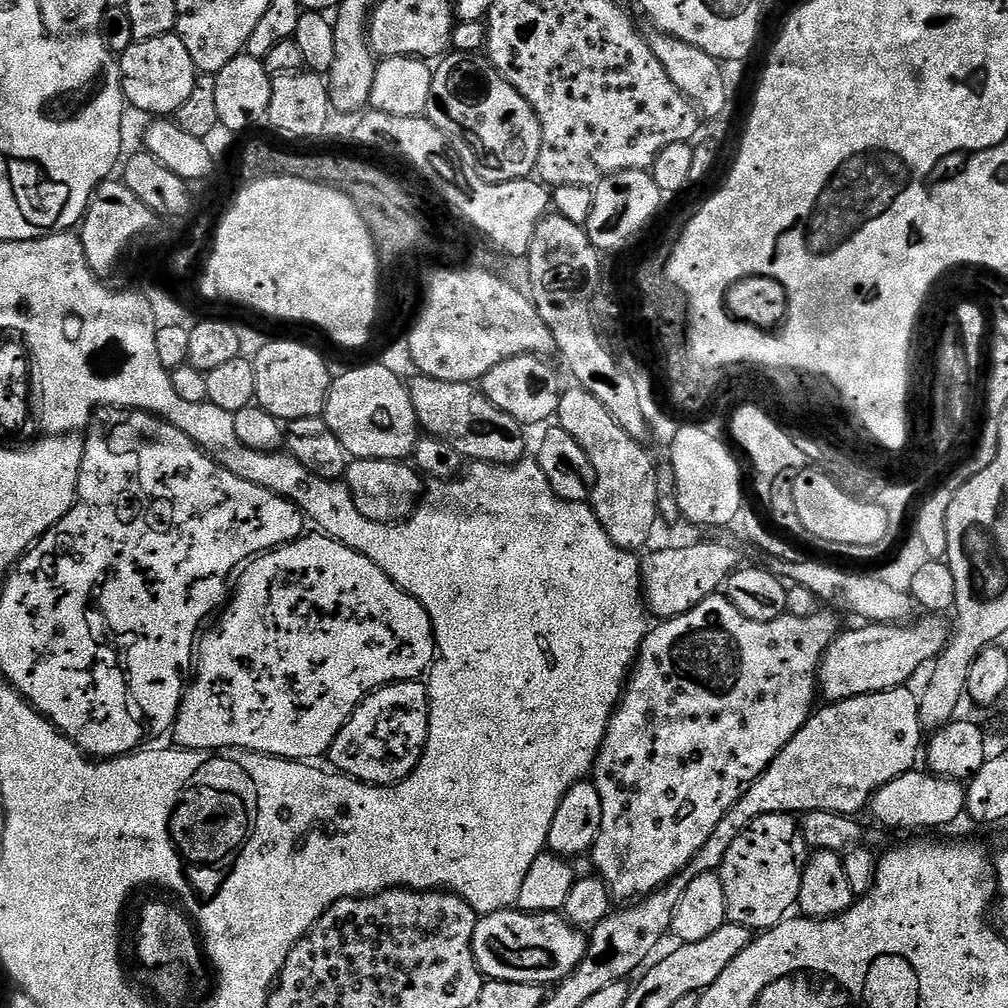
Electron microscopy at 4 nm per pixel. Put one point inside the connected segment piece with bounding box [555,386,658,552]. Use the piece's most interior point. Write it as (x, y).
(624, 497)

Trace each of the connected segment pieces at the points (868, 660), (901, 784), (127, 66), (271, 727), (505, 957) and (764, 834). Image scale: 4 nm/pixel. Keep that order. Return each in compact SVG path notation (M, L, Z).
M924 618L917 624L897 626L895 623L865 623L864 628L841 631L826 650L820 664L818 692L825 701L849 700L875 692L903 688L919 668L927 669L943 654L950 641L950 628L940 618Z
M913 770L879 788L870 801L870 813L888 828L944 828L965 815L966 796L965 785L959 780L943 780L927 770Z
M175 34L133 42L124 52L119 53L118 63L125 101L148 112L152 118L171 117L194 91L198 75L194 58L190 58L182 38Z
M305 534L299 540L292 540L289 544L263 553L255 557L239 573L240 581L237 584L235 581L234 591L219 613L220 621L212 629L209 627L198 640L198 651L195 653L194 662L200 668L200 679L197 680L188 700L185 700L184 710L179 711L181 716L179 739L184 744L247 745L250 748L263 749L267 754L280 753L285 759L316 762L319 761L320 755L323 757L329 751L344 724L368 696L371 696L377 689L391 684L419 681L433 667L438 655L436 635L432 632L430 614L426 614L424 607L410 594L402 591L386 573L378 570L378 566L374 566L374 562L370 562L370 558L350 550L350 546L342 546L342 542L338 542L334 538L323 534L315 535Z
M505 910L489 916L480 916L476 921L472 953L480 973L488 980L501 980L515 984L534 984L537 986L555 986L565 980L569 974L582 962L588 949L588 942L583 931L577 930L564 919L563 915L555 912L522 912Z
M795 815L759 816L742 835L734 838L734 846L730 846L718 870L722 890L726 890L728 920L753 930L767 930L785 923L787 912L797 907L804 861L809 852Z

